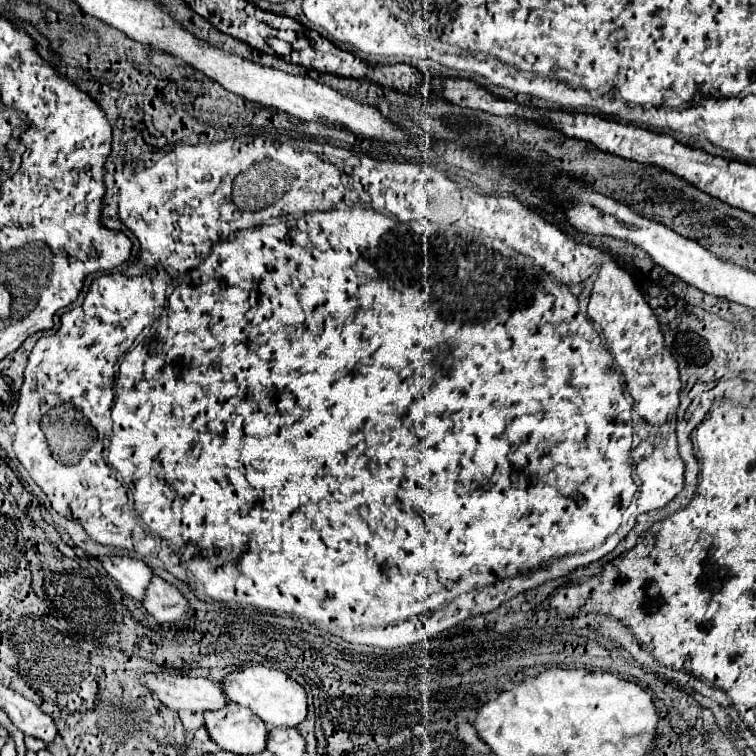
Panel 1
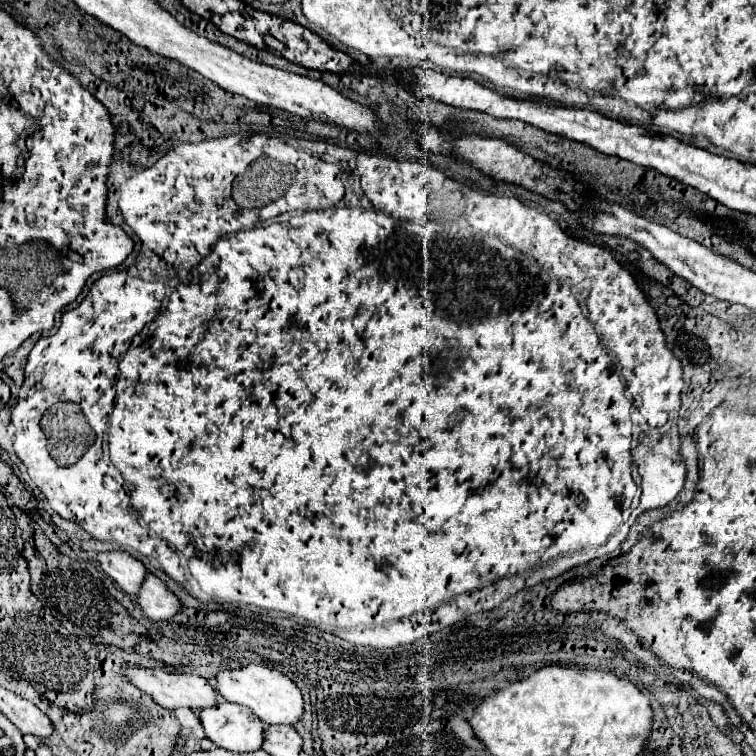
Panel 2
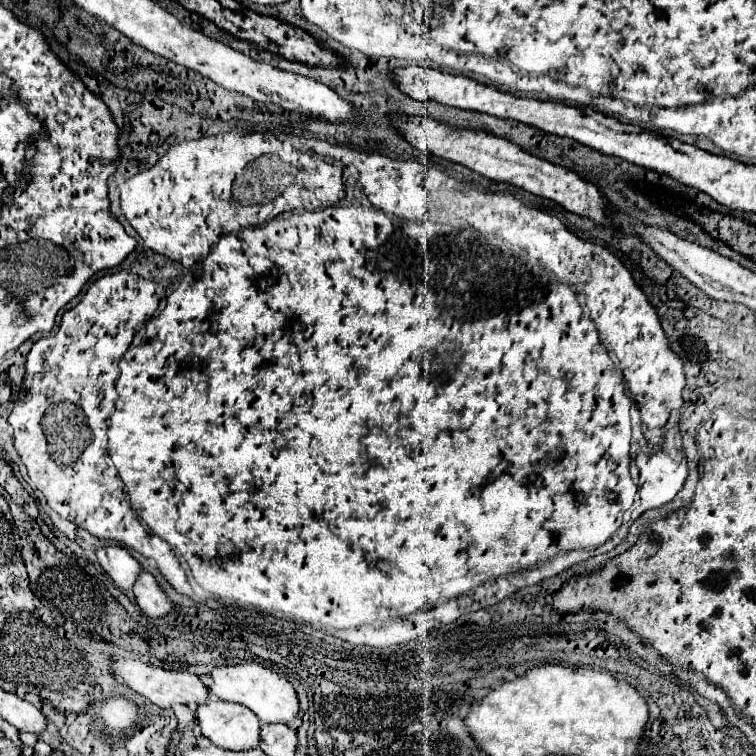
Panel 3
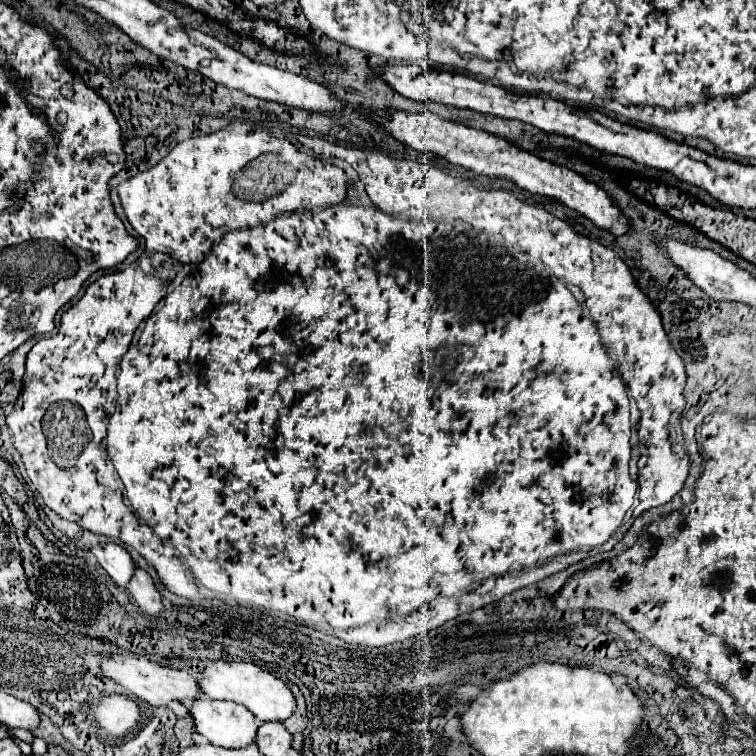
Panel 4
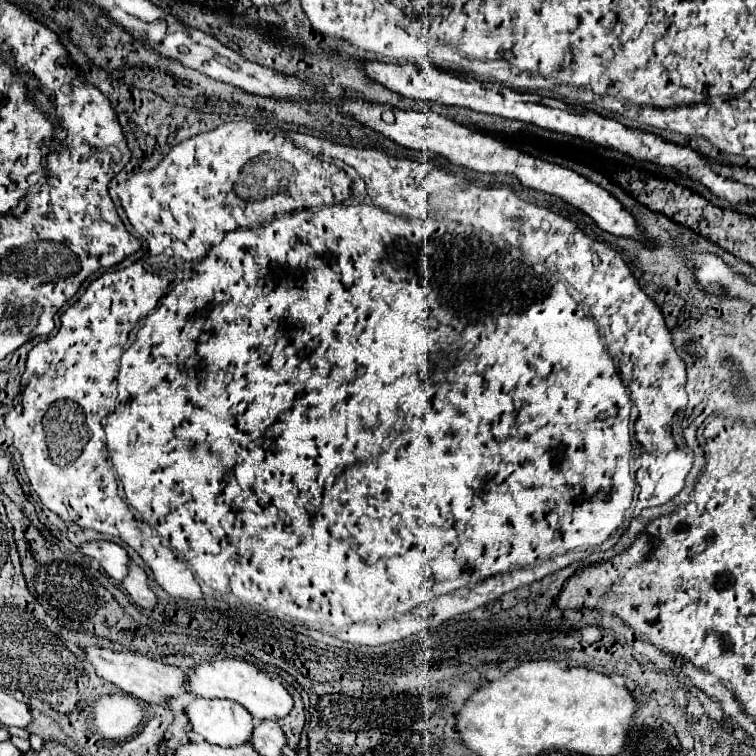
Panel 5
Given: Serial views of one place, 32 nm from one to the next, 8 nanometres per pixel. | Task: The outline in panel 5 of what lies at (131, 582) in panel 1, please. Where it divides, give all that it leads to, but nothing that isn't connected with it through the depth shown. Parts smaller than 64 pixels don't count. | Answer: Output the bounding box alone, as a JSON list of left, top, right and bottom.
[82,540,130,584]

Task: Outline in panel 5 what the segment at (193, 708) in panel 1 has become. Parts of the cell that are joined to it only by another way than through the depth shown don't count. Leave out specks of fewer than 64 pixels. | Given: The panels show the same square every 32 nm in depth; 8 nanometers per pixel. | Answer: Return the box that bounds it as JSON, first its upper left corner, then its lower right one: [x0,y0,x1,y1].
[84,646,190,704]

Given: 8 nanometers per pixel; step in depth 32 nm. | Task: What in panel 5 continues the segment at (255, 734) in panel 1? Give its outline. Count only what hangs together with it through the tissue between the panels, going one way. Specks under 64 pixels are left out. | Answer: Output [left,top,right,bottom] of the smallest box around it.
[186,698,252,746]

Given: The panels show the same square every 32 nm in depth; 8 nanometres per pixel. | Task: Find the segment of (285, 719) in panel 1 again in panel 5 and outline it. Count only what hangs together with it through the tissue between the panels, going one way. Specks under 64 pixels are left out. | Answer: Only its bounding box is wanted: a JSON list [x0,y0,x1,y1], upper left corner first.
[188,660,294,722]

